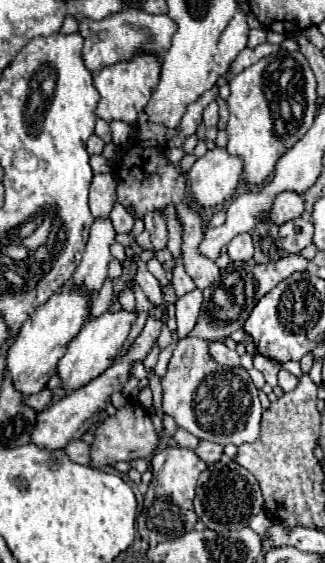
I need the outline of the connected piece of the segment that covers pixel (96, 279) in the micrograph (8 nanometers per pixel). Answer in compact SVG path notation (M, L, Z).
M96 218L92 222L90 238L88 238L82 262L72 276L74 286L84 286L86 290L102 288L108 276L108 264L112 262L110 246L116 242L114 238L116 238L116 230L110 218Z

